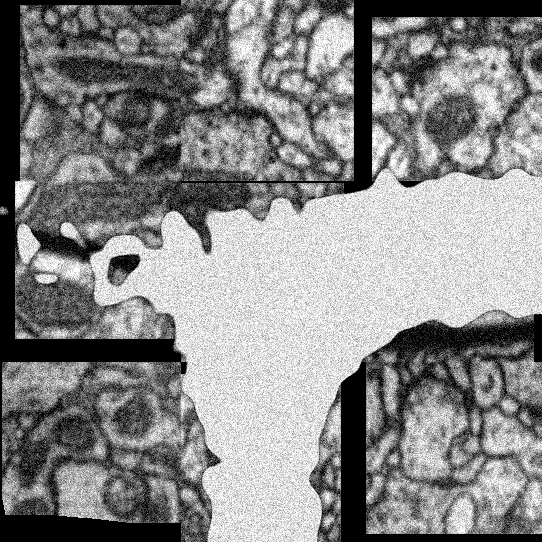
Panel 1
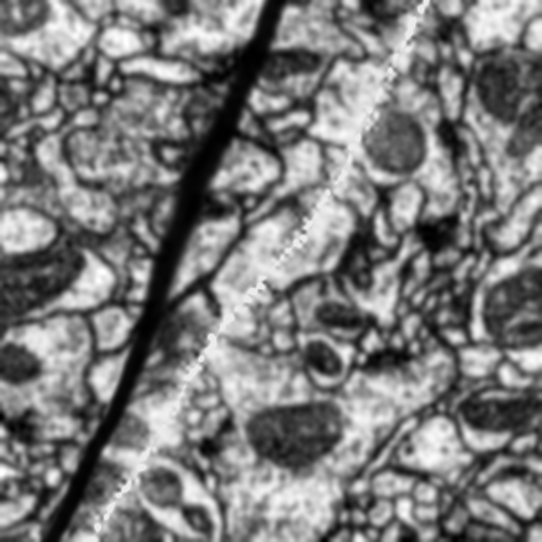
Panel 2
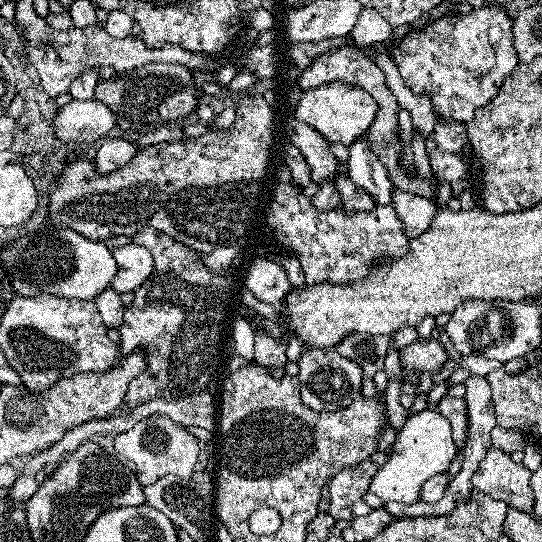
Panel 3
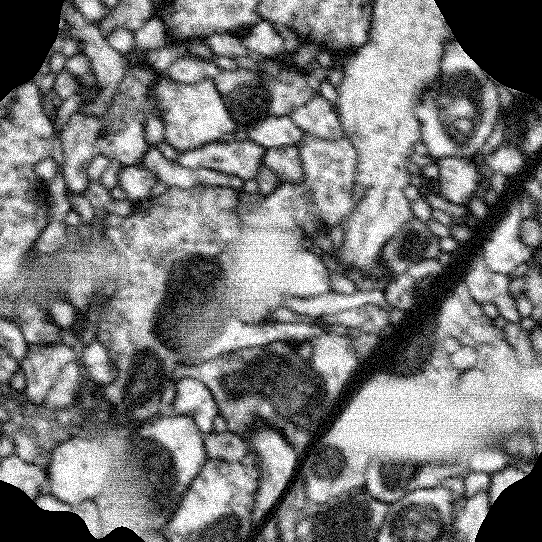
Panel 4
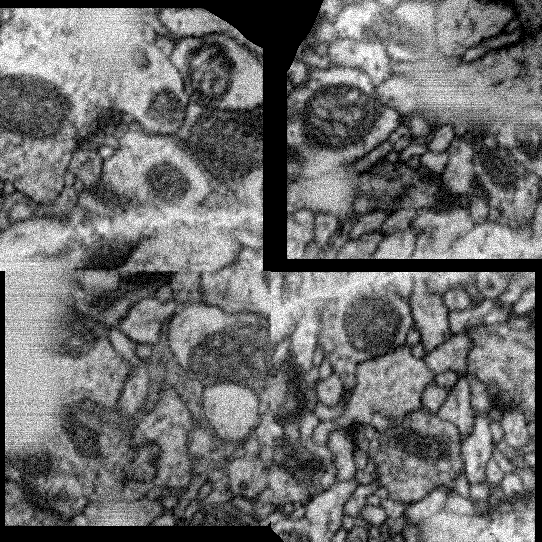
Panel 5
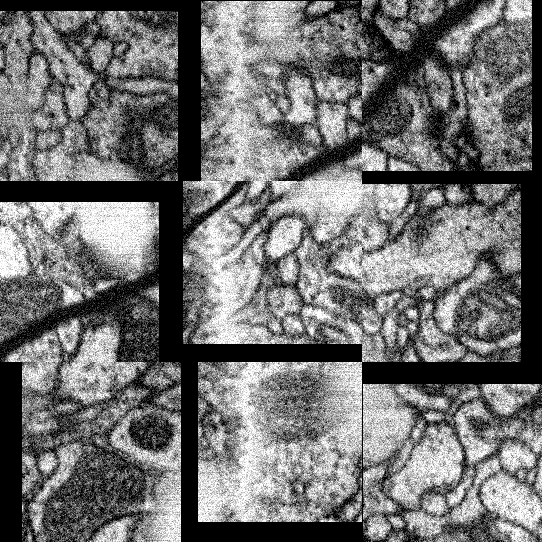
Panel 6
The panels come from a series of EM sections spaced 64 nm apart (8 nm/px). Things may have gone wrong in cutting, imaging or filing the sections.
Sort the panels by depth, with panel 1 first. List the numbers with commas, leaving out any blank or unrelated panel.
1, 3, 4, 6, 5, 2

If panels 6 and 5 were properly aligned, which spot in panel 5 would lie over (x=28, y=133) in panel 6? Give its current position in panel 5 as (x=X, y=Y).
(x=176, y=505)

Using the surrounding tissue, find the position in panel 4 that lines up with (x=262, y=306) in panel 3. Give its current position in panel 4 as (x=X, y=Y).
(x=329, y=300)

